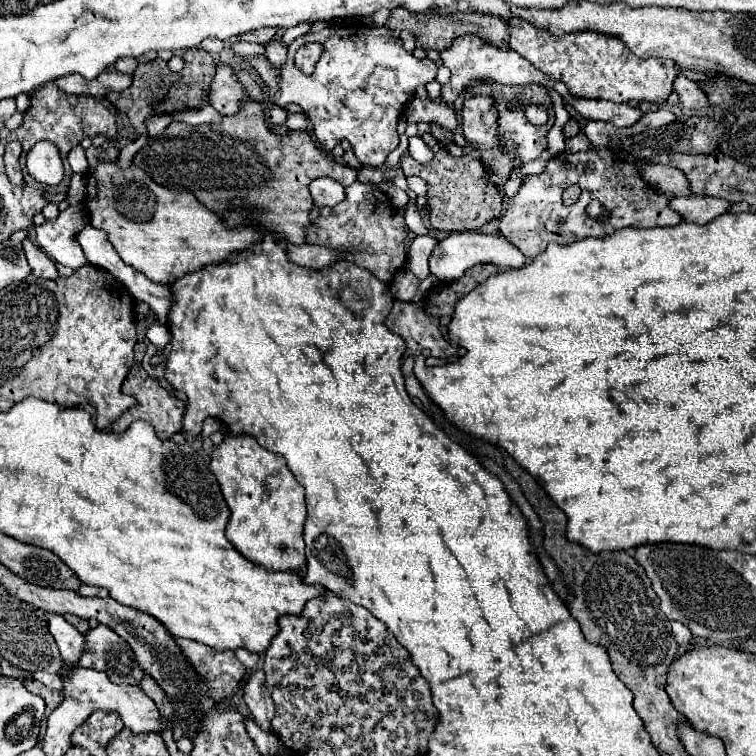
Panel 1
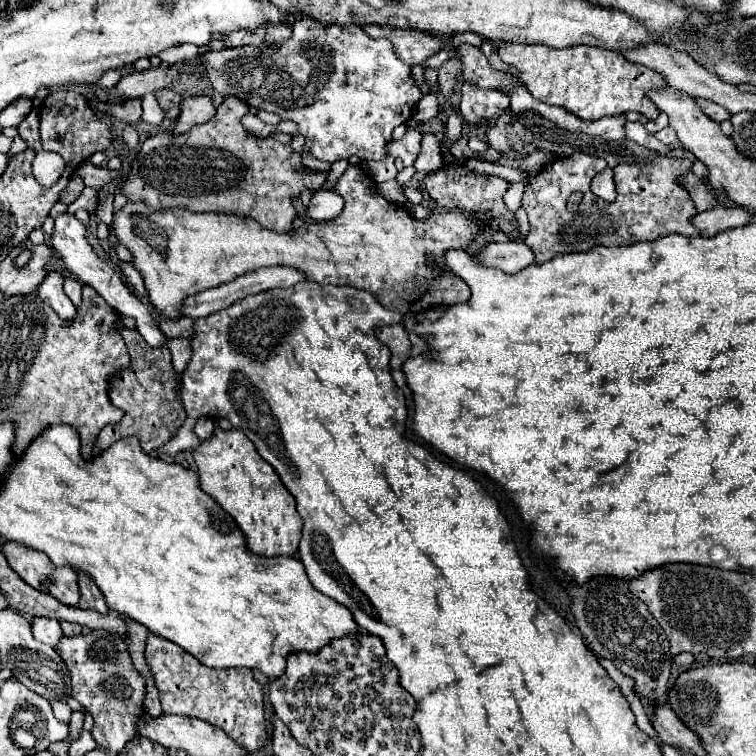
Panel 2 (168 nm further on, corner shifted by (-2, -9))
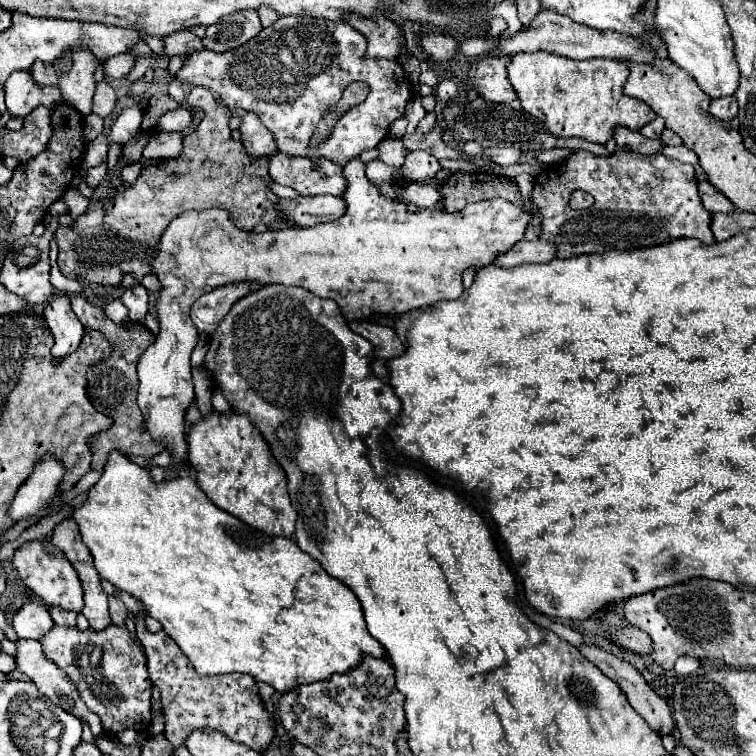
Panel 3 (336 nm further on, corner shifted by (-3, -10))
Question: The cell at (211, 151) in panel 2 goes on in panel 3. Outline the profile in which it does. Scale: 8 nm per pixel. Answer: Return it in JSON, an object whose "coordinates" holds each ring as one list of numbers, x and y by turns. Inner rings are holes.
{"coordinates":[[192,88,186,102,204,108,204,118,200,126,184,138,184,150,178,158,148,162,136,184,124,192,116,192,112,200,100,200,90,206,74,230,58,228,58,266,66,276,88,278,104,286,120,284,124,272,142,280,142,276,154,272,152,258,160,234,186,210,224,208,242,230,254,230,258,224,284,222,276,208,280,198,270,190,268,156,254,158,240,142,232,140,228,128,232,110,218,104,212,92,204,88]]}

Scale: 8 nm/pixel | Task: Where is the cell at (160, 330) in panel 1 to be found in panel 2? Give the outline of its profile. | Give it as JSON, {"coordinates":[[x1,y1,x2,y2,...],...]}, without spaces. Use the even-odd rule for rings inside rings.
{"coordinates":[[59,213,55,217,55,231,53,231,53,249,59,253,59,257,65,261,67,269,85,285,93,287,95,291,99,291,103,295,103,299,117,311,117,313,123,313,127,317,133,317,135,319,135,329,143,335,143,339,151,345,151,347,163,347,163,341,165,341,165,335,161,333,157,321,153,321,153,315,151,315,151,309,147,305,143,305,133,293,131,289,127,289,123,277,121,277,121,271,109,263,109,261,103,261,95,255,95,251,89,247,87,239,85,239,87,231,85,227,75,219,75,215,71,213]]}

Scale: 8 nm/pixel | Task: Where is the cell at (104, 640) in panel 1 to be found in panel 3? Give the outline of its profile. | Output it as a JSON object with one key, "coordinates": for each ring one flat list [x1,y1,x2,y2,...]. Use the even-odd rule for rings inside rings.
{"coordinates":[[110,624,104,630,86,630,80,632,78,628,62,628,62,626,54,626,48,634,44,634,44,638,40,640,44,654,60,668,64,670,70,680,78,686,78,694,82,698,82,702,88,706,88,710,92,710,94,714,100,716,104,732,108,736,116,736,122,730,142,730,146,726,150,726,150,716,152,716,152,706,150,706,150,678,148,678,148,670,146,670,146,656,142,652,142,648,130,638,128,628,126,626,114,626]]}

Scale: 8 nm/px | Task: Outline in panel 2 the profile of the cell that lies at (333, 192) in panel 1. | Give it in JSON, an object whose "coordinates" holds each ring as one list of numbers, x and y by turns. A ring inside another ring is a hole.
{"coordinates":[[319,189,311,197,307,215,313,221,329,221,329,219,335,219,335,215,339,215,341,209,343,209,343,197,339,193]]}

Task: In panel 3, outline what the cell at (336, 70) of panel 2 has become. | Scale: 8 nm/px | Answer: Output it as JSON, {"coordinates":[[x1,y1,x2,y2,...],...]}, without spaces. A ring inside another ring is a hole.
{"coordinates":[[280,16,274,26,264,28,256,38,248,40,246,44,234,50,228,52,200,50,190,54,182,64,182,68,176,72,176,80,208,88,230,110,246,110,258,114,264,126,276,136,278,142,276,146,280,152,304,158,328,158,330,162,340,166,360,156,364,150,376,148,388,136,390,124,396,118,404,116,404,110,414,96,412,84,408,82,400,62,386,58,370,58,366,54,366,38,358,30,354,30,346,22,328,22,324,18,296,18,296,16,288,18],[356,80,362,80,370,86,368,98,362,104,344,112,342,118,338,118,332,134,322,144,310,146,308,142,318,122,324,118,328,110,332,110,340,102,344,88]]}

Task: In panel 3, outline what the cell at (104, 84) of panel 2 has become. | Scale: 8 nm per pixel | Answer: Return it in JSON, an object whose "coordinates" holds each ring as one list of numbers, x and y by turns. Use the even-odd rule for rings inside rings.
{"coordinates":[[106,80,98,82,96,84,96,94,94,94,94,114,104,118,114,110,114,104,116,104,114,88]]}

